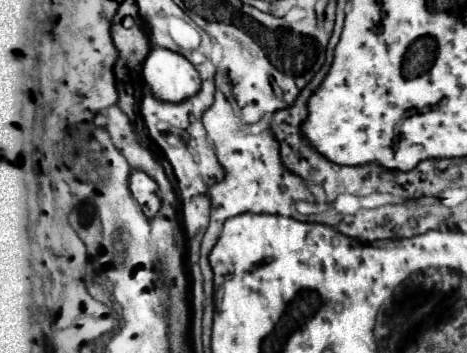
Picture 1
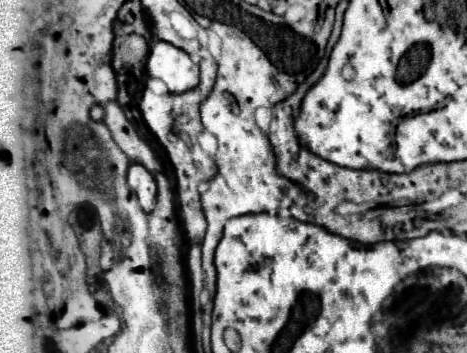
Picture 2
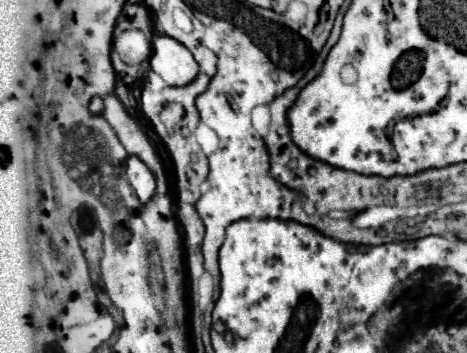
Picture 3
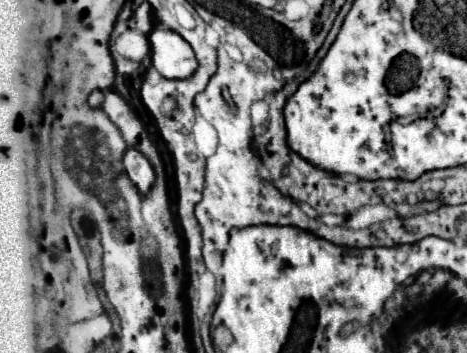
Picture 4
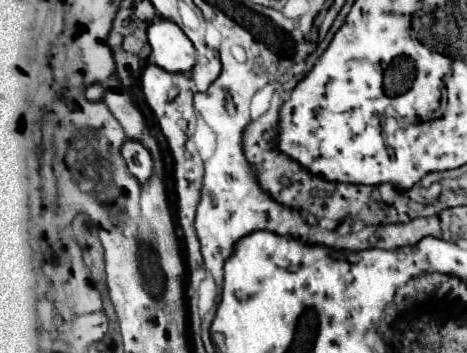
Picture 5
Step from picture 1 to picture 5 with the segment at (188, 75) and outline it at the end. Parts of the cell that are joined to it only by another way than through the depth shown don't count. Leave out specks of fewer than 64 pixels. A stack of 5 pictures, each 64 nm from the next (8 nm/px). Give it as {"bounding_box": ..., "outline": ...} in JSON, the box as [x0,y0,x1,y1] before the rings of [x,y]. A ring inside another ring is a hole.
{"bounding_box":[148,18,196,74],"outline":[[[156,18],[150,28],[148,28],[148,44],[152,48],[152,54],[150,54],[150,60],[160,66],[162,70],[166,72],[172,72],[172,74],[188,74],[194,64],[196,64],[196,50],[192,46],[192,42],[184,36],[184,32],[172,24],[170,20],[164,20],[164,18]]]}

